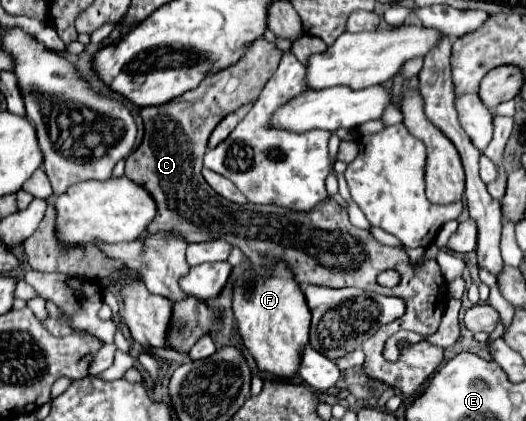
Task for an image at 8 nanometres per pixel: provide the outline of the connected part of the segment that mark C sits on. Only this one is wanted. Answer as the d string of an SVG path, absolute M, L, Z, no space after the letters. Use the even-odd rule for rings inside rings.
M259 38L259 42L253 42L251 46L247 46L243 58L239 58L239 62L235 62L235 66L229 66L227 70L217 72L217 74L209 74L207 78L203 78L203 84L199 84L195 90L187 90L187 94L181 94L181 98L173 98L167 104L141 108L139 114L143 118L145 136L143 136L141 146L135 152L129 154L127 164L125 164L125 176L131 178L133 182L141 184L143 188L147 188L149 194L157 202L159 212L157 212L155 220L149 224L149 230L147 230L149 234L179 230L185 236L187 242L225 240L233 246L239 246L251 262L267 262L267 258L271 258L275 262L279 262L279 260L287 262L289 268L295 274L295 280L301 286L309 286L309 284L329 286L329 288L355 286L355 288L367 290L367 292L381 292L381 294L405 298L407 312L399 320L381 326L367 342L363 342L361 350L365 352L365 364L363 364L363 374L365 376L369 376L373 380L379 380L387 386L397 386L407 400L413 400L419 386L443 362L443 349L439 347L431 348L433 350L431 356L411 356L411 358L401 356L401 362L399 360L397 362L387 362L381 354L381 348L383 348L383 342L389 338L389 334L395 334L397 330L413 330L413 332L419 332L419 334L433 334L437 330L437 326L441 322L441 316L443 316L443 310L445 310L445 304L447 304L447 286L445 286L445 278L441 274L439 264L435 260L425 260L423 264L413 264L403 248L389 248L389 246L377 242L371 232L353 226L349 222L349 216L347 216L345 208L339 206L333 198L325 198L323 202L319 202L319 206L315 206L307 212L287 210L283 206L259 206L259 204L243 204L241 206L241 204L233 204L233 202L225 200L223 196L219 196L205 182L205 178L201 176L203 154L207 152L207 140L209 140L213 128L225 116L233 114L235 110L239 110L245 104L253 104L259 98L263 86L275 74L281 56L283 56L283 52L277 48L275 42L267 42L265 38ZM383 270L397 270L399 276L401 276L401 282L395 288L381 286L377 282L377 274L381 274Z

